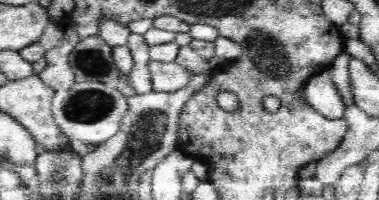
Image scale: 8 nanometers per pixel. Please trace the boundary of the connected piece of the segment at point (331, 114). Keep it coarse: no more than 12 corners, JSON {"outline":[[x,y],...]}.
{"outline":[[329,69],[313,76],[306,102],[331,119],[343,118],[346,104]]}

